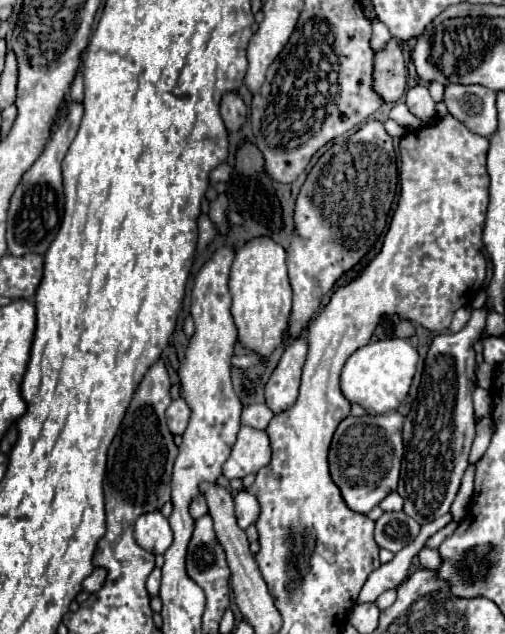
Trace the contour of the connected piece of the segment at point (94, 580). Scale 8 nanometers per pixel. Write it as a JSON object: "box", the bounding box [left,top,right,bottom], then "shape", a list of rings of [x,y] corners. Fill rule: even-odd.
{"box":[83,568,107,592],"shape":[[[95,568],[95,570],[83,580],[83,590],[87,590],[87,592],[97,592],[97,590],[103,586],[105,578],[107,578],[107,570],[105,570],[105,568]]]}

